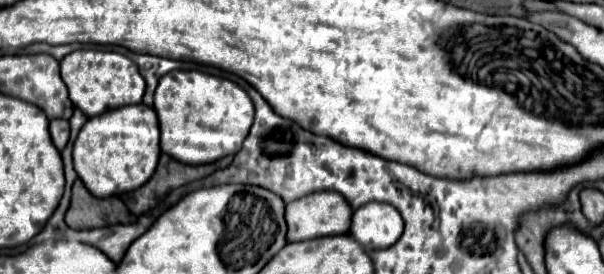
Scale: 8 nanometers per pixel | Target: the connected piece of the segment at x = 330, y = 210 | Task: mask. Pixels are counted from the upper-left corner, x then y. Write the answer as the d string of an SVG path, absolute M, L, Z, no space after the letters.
M313 192L295 202L289 202L285 206L285 220L289 226L287 242L301 242L301 240L317 238L317 236L337 236L337 234L349 232L351 208L347 200L341 198L337 192Z

